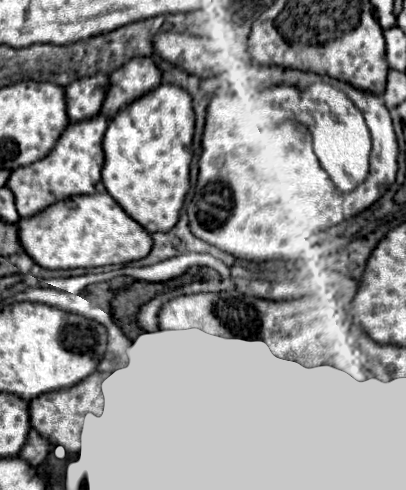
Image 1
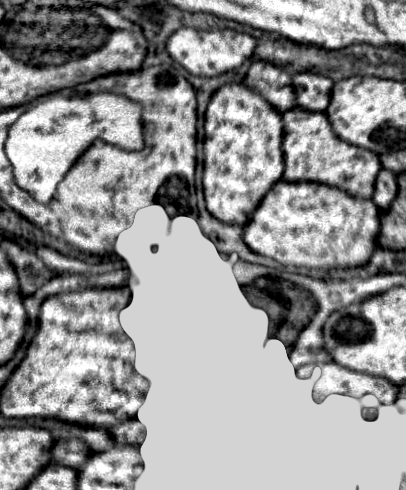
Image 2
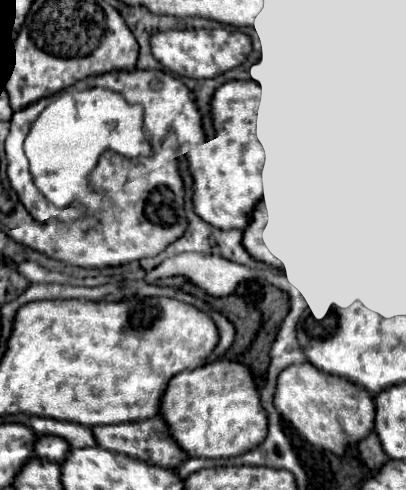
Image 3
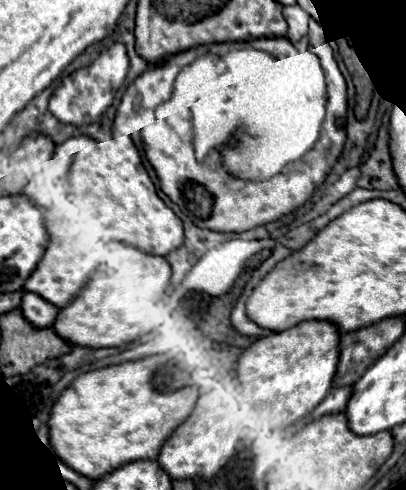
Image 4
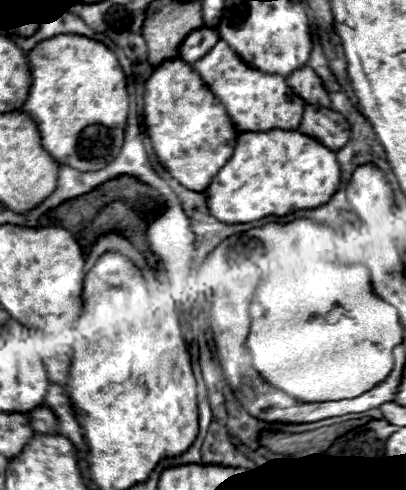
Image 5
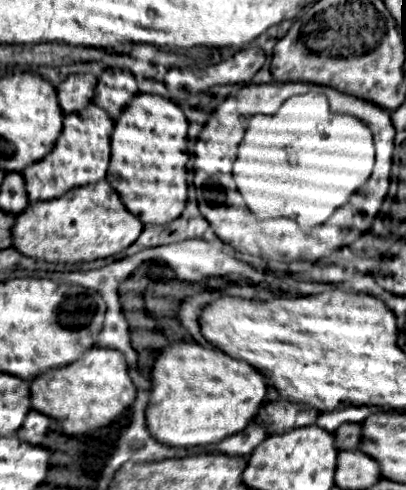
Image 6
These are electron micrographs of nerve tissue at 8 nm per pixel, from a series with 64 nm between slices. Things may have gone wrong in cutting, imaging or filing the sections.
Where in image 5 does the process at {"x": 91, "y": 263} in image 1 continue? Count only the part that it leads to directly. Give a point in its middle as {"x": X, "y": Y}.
{"x": 192, "y": 135}

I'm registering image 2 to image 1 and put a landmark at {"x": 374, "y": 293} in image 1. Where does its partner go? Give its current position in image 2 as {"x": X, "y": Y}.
{"x": 14, "y": 315}

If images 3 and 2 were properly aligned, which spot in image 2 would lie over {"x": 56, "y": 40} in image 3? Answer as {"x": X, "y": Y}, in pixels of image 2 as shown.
{"x": 31, "y": 50}

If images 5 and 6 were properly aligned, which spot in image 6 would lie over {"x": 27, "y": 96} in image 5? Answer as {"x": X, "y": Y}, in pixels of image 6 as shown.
{"x": 11, "y": 378}

